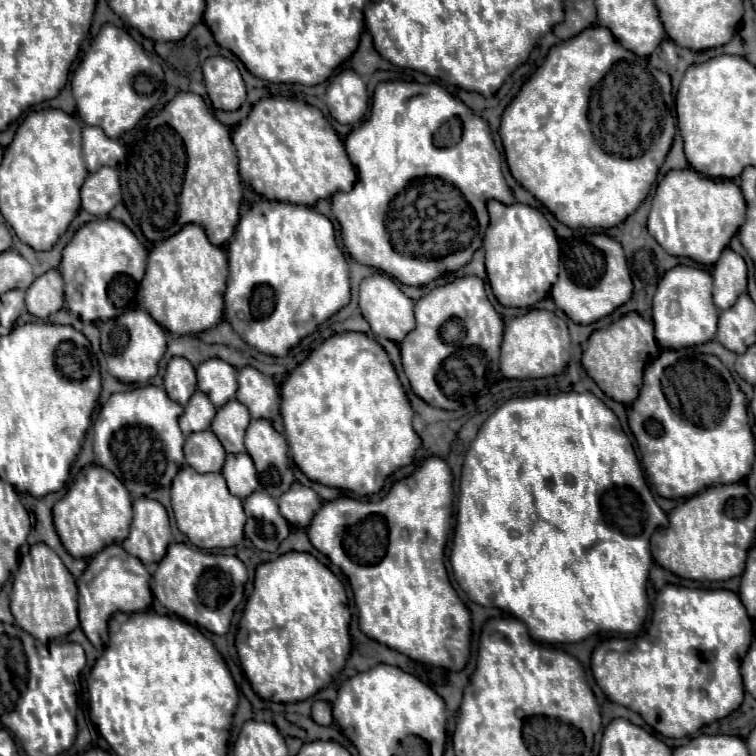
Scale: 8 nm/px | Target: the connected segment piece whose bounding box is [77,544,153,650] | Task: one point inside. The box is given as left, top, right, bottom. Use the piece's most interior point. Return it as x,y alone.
113,581

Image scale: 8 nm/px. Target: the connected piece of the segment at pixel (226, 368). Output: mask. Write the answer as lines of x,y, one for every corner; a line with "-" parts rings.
209,358
199,366
195,366
195,374
199,390
209,396
215,408
221,408
225,402
235,398
237,370
231,364
223,362
221,358

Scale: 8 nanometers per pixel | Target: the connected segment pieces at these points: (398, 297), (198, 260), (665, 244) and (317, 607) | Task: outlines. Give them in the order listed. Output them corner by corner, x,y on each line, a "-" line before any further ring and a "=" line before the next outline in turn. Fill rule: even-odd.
373,274
369,278
365,278
359,286
359,308
363,318
369,322
371,330
387,340
393,342
401,342
405,338
405,334
409,334
413,330
415,318
413,318
413,300
407,298
397,282
385,274
=
185,224
177,234
151,248
147,272
141,280
143,304
159,324
165,324
165,330
177,334
197,334
221,322
225,280
225,252
207,240
201,226
=
693,168
671,170
657,184
653,206
649,212
649,234
671,256
691,258
699,264
711,266
717,262
721,250
745,220
745,200
741,188
727,178
709,178
=
287,552
277,560
263,562
255,572
255,590
249,596
243,618
239,622
235,648
243,666
245,676
249,678
253,690
273,702
299,702
307,700
325,688
335,672
345,666
345,660
351,650
349,640
349,608
347,594
339,578
323,566
309,552

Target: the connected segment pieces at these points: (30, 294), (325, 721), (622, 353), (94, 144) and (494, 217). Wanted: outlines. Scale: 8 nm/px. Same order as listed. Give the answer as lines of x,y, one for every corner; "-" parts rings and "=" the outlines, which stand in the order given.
57,268
33,280
25,292
25,304
27,310
39,318
47,318
63,306
63,280
=
315,700
313,702
313,708
311,708
311,718
321,724
321,726
329,726
333,722
333,716
331,716
331,704
325,702
325,700
=
637,312
621,316
617,322
603,330
595,330
589,336
587,348
583,352
583,368
587,375
597,382
597,386
613,400
621,404
631,404
641,388
645,364
659,354
659,344
653,336
653,324
643,320
=
85,126
83,128
83,158
89,172
97,172
101,166
115,168
125,158
125,148
107,138
101,128
=
489,200
487,212
489,212
489,228
485,232
483,248
485,248
487,278
495,298
503,306
513,308
535,306
549,294
551,286
557,282
559,240
555,230
539,210
527,204
505,206
497,200

